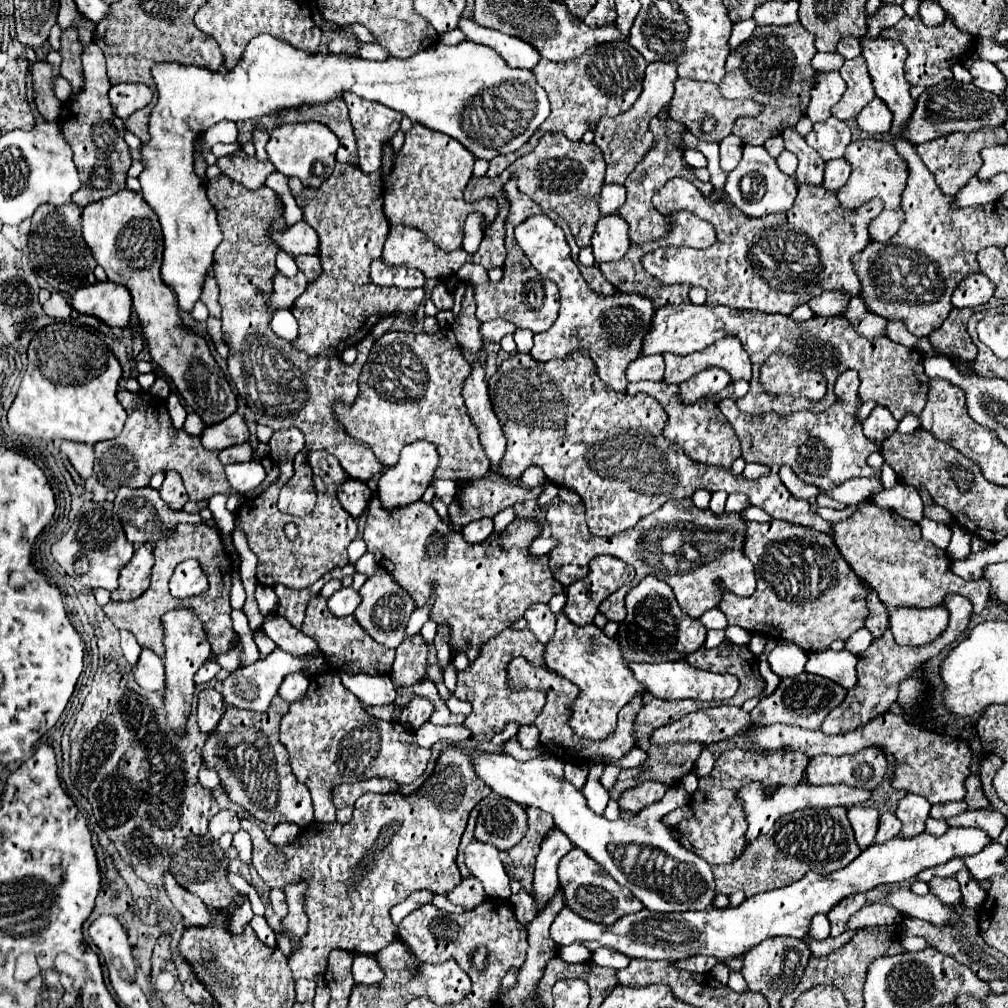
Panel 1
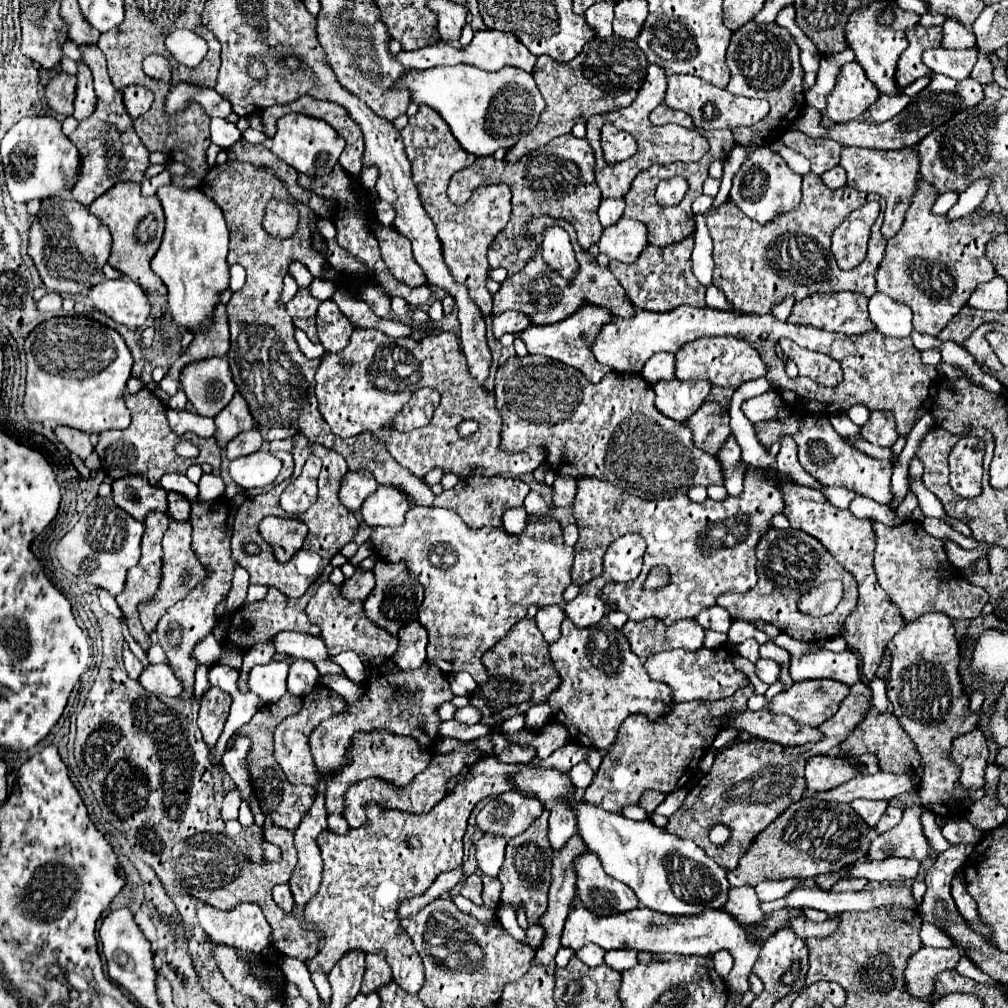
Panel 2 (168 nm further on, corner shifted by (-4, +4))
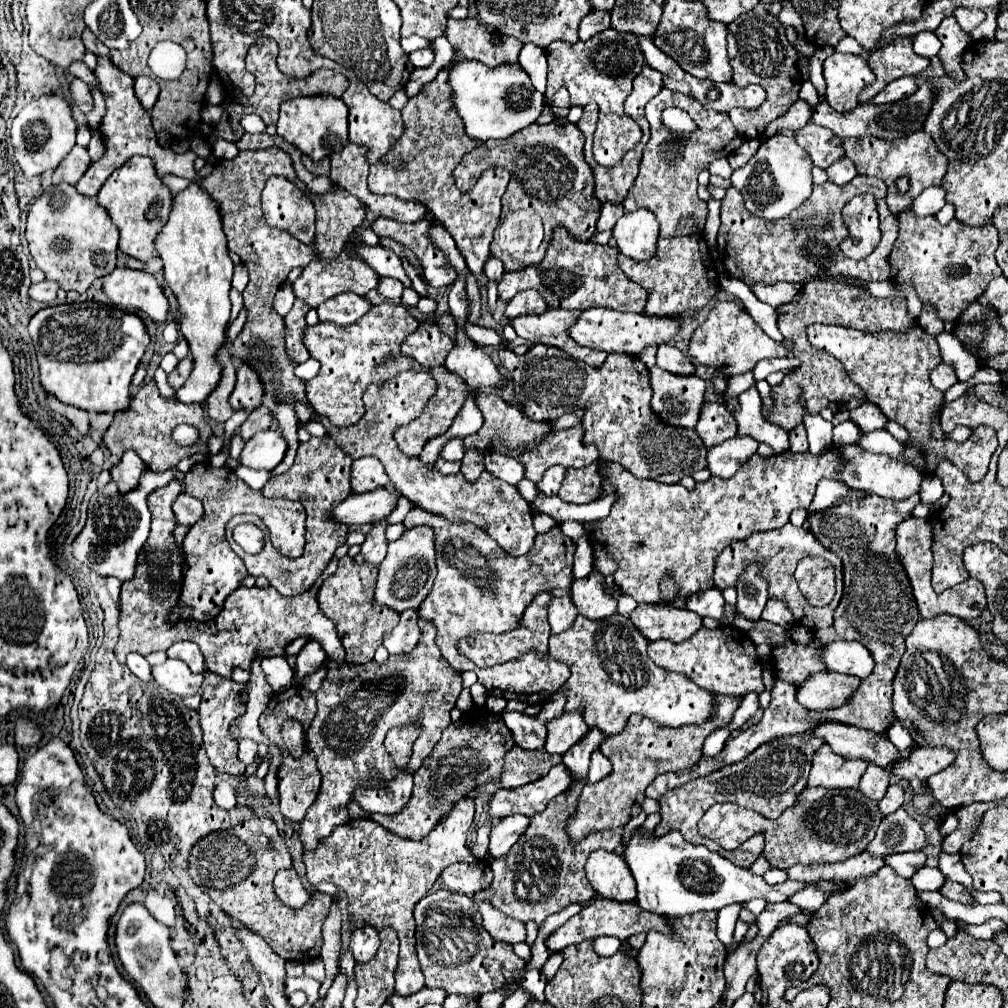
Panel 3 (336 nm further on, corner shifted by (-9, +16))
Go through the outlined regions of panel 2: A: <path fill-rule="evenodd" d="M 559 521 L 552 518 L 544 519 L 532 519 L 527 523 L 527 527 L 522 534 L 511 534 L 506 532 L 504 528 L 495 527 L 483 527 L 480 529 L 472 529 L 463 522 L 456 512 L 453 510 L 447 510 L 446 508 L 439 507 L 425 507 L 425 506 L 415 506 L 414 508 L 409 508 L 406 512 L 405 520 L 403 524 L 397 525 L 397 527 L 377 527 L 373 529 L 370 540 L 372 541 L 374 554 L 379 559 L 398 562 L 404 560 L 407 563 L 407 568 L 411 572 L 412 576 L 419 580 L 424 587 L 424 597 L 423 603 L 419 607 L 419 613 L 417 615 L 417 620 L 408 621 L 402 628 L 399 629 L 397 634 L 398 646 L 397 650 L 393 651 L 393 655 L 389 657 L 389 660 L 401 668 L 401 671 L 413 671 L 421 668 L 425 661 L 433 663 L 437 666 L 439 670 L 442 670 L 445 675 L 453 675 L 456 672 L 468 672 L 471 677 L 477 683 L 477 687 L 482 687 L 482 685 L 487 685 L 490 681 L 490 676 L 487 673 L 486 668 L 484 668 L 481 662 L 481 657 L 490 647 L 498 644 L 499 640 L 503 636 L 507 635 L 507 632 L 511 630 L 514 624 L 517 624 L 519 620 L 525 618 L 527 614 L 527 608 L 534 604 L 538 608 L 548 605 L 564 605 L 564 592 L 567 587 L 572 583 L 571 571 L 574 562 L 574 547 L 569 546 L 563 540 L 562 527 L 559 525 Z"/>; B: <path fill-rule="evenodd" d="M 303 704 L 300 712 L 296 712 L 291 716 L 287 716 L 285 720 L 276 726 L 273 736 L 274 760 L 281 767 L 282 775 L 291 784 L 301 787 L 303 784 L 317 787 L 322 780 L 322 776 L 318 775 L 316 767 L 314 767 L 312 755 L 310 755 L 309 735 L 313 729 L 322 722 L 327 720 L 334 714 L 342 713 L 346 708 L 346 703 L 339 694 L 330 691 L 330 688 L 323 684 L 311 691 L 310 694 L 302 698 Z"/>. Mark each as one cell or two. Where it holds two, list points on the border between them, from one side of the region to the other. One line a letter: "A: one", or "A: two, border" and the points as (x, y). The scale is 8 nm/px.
A: two, border (417, 619), (427, 632), (425, 648), (427, 660)
B: one

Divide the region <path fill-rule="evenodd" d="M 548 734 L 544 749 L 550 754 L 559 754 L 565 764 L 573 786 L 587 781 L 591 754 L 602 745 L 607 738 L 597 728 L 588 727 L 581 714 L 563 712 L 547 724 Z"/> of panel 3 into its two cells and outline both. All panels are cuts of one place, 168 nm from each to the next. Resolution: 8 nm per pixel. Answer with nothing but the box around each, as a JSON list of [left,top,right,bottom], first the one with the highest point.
[[544,712,591,757],[561,728,607,787]]

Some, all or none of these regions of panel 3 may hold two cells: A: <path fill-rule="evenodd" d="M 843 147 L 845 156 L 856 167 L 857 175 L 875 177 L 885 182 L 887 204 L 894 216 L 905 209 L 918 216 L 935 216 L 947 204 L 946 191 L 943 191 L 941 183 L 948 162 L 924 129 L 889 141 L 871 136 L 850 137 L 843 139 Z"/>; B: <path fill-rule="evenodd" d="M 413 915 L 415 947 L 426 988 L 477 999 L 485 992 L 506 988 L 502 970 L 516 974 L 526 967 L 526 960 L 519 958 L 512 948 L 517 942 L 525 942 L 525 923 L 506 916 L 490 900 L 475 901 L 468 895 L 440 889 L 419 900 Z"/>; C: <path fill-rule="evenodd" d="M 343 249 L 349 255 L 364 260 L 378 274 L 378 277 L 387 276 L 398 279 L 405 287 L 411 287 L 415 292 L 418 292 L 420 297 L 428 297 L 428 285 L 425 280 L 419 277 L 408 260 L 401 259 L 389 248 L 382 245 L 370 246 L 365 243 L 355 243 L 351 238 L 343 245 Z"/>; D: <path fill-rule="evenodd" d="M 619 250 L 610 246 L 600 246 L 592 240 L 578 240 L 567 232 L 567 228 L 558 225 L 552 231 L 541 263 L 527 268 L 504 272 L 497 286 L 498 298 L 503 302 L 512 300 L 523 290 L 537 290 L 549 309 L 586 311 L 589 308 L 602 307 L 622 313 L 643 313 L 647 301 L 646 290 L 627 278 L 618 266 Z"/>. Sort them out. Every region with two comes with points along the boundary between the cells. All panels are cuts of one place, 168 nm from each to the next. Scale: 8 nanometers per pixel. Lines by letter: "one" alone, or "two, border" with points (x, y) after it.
A: two, border (940, 186), (932, 185), (926, 187), (910, 203), (910, 209)
B: two, border (477, 901), (476, 904), (483, 927), (496, 939), (513, 944)
C: two, border (401, 259), (403, 270), (408, 276), (411, 286)
D: one

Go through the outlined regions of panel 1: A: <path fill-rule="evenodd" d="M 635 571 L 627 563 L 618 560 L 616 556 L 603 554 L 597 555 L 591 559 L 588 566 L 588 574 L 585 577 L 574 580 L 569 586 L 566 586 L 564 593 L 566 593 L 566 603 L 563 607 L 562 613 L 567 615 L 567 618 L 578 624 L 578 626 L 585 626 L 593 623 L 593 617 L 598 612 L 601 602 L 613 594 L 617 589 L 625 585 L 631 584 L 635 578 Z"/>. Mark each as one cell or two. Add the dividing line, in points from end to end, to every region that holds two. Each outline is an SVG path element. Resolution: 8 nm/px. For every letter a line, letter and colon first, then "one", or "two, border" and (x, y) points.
A: one

